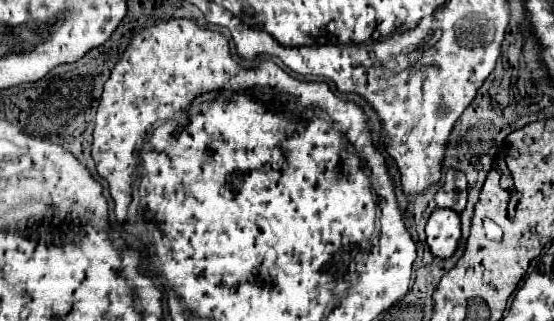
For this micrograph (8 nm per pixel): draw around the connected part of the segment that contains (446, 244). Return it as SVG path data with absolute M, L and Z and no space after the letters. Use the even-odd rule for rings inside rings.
M436 209L426 225L426 243L436 259L448 259L458 249L460 217L450 209Z

